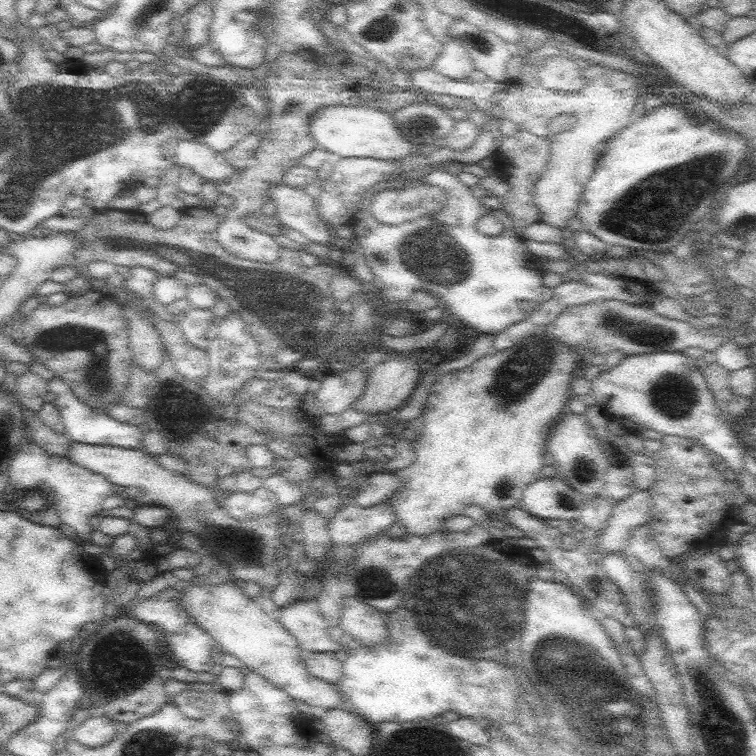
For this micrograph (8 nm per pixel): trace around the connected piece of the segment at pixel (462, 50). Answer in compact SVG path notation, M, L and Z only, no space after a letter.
M450 39L444 43L433 69L452 80L462 80L471 75L475 66L471 54L461 40Z

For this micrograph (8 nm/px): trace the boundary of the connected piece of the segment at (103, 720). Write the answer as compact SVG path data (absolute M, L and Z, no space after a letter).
M96 714L96 716L89 716L86 720L78 725L73 725L70 734L82 746L88 748L96 748L108 744L114 737L116 737L116 727L118 722L114 722L108 716Z

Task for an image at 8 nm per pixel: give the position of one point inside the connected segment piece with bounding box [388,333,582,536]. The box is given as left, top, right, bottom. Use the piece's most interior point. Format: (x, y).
(484, 441)

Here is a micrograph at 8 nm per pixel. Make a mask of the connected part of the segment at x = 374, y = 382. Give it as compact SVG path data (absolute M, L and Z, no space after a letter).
M388 351L388 360L374 366L368 374L368 383L362 393L362 397L352 405L358 412L371 414L386 413L394 409L400 409L409 401L414 389L418 385L420 374L420 351L409 354L401 354L395 351Z

